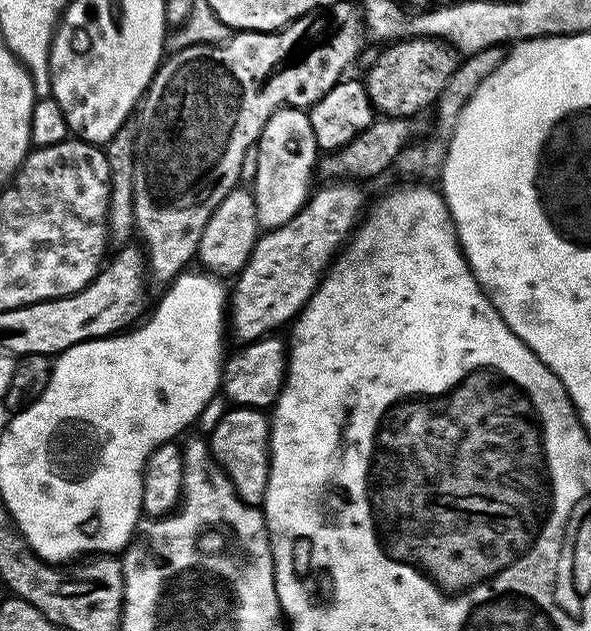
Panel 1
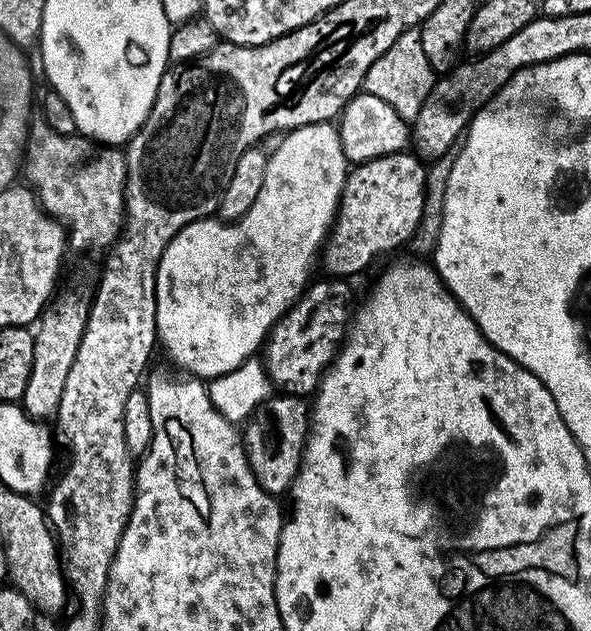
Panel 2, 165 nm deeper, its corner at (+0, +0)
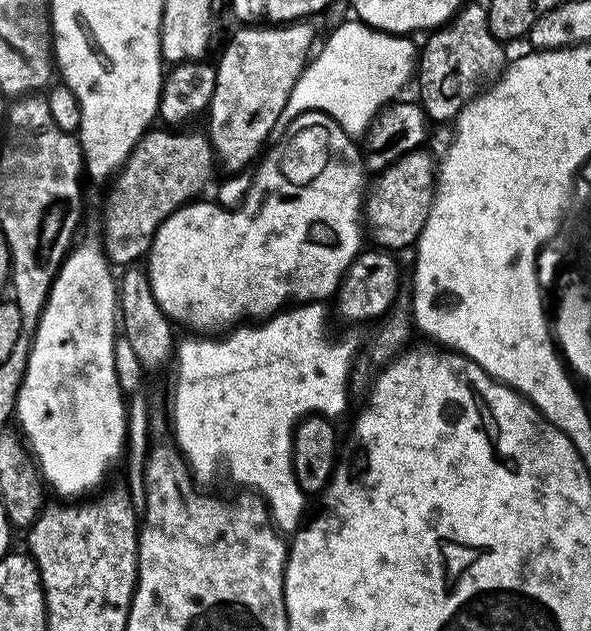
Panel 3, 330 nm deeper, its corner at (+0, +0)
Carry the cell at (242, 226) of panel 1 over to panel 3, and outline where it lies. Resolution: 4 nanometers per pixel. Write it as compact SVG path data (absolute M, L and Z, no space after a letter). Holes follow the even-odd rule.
M287 22L283 24L261 23L259 26L240 26L233 34L232 41L224 48L220 61L215 61L216 85L214 98L206 113L208 129L206 134L212 141L212 147L218 155L221 165L224 164L232 174L240 174L244 167L265 151L264 143L268 135L276 128L280 116L285 115L284 107L304 72L304 66L310 59L308 47L312 44L312 28L308 22Z

